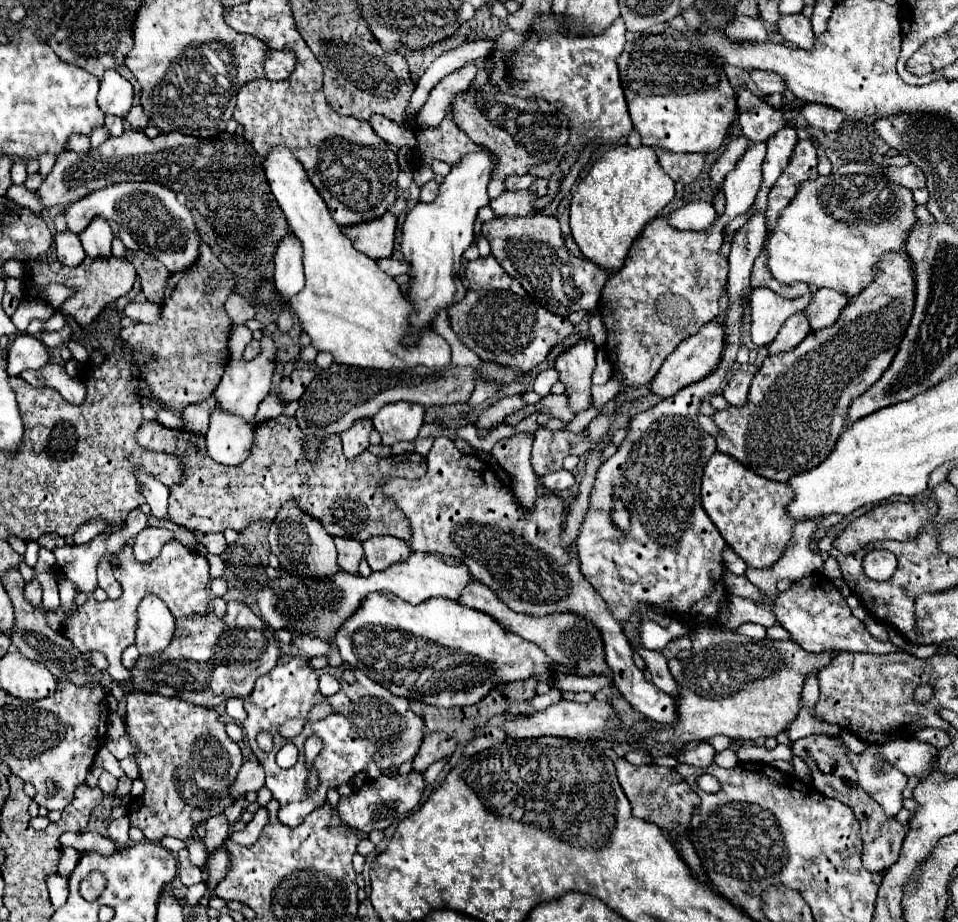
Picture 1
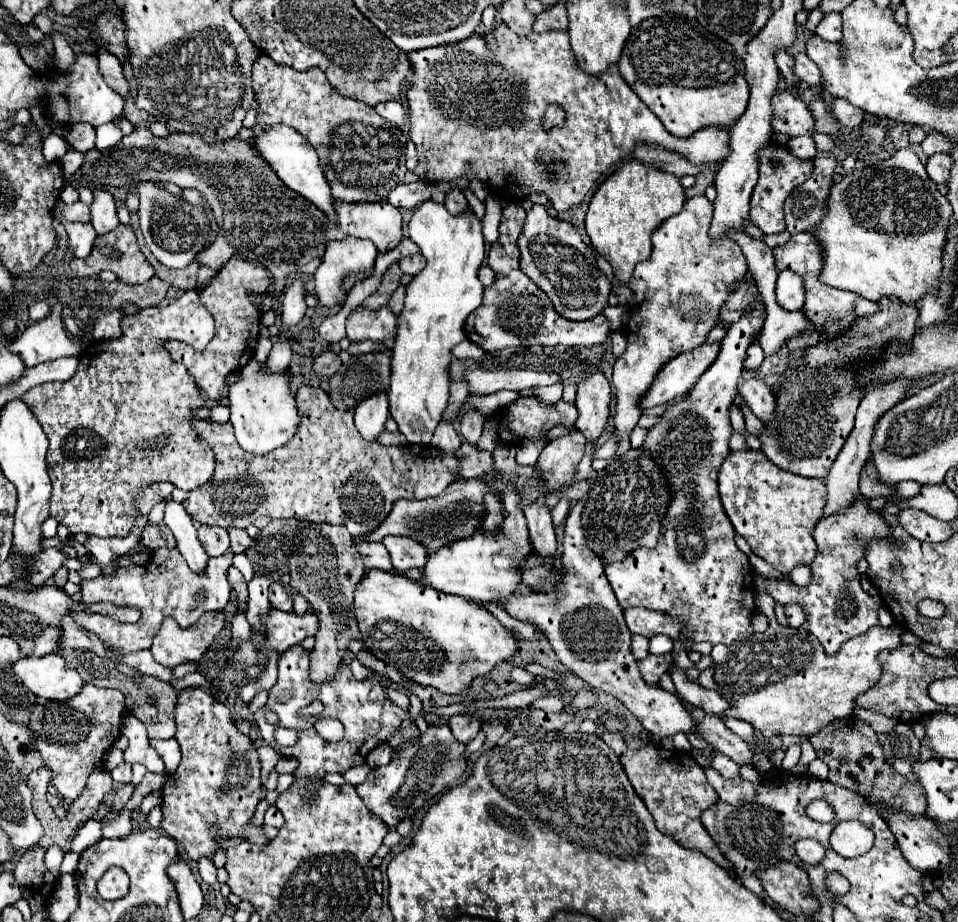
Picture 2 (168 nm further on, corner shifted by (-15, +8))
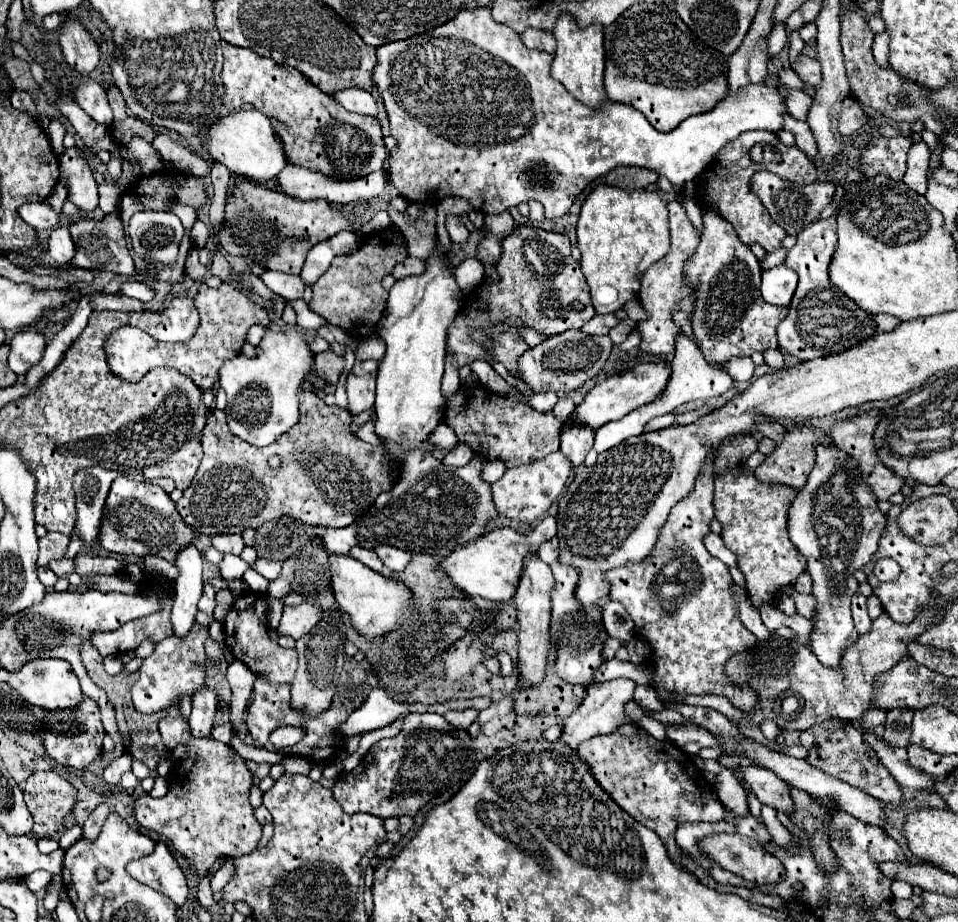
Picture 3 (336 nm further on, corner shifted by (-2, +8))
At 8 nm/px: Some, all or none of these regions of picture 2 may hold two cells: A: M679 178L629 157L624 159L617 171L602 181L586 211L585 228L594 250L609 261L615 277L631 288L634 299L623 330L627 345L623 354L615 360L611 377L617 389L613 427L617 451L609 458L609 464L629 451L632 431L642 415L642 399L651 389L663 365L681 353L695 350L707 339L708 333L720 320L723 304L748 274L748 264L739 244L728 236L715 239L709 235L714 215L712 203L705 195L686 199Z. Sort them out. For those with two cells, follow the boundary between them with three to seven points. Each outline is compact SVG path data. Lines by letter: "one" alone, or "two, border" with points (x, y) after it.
A: two, border (686, 199), (680, 209), (650, 235), (649, 255), (634, 268), (627, 283)

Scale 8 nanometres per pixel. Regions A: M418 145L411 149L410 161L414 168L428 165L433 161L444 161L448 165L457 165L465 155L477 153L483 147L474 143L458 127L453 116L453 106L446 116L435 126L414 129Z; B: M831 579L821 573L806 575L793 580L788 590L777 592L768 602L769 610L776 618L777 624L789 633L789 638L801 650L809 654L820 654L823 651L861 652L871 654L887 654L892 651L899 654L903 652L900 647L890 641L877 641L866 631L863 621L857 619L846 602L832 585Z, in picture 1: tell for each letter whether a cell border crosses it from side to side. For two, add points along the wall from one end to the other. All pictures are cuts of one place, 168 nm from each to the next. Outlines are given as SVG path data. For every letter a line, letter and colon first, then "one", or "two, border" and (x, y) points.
A: one
B: one

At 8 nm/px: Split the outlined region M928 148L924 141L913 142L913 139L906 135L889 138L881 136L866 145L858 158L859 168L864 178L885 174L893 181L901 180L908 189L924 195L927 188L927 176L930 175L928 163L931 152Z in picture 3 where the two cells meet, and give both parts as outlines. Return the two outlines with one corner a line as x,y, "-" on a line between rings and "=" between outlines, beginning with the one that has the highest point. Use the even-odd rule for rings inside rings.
878,137
866,145
858,158
864,178
885,174
893,181
903,179
907,171
907,154
912,148
911,137
=
924,141
913,142
907,154
907,171
901,180
908,189
916,191
919,195
926,193
927,176
930,175
928,163
931,152
928,148

